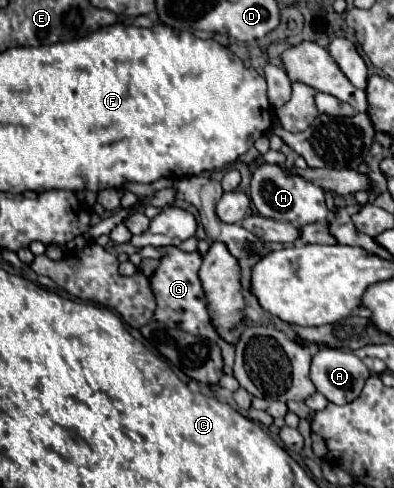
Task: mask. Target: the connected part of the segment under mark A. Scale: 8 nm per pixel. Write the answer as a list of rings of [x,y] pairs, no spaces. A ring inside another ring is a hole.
[[[320,349],[312,357],[310,379],[330,403],[346,405],[354,401],[368,377],[368,367],[350,351]]]

